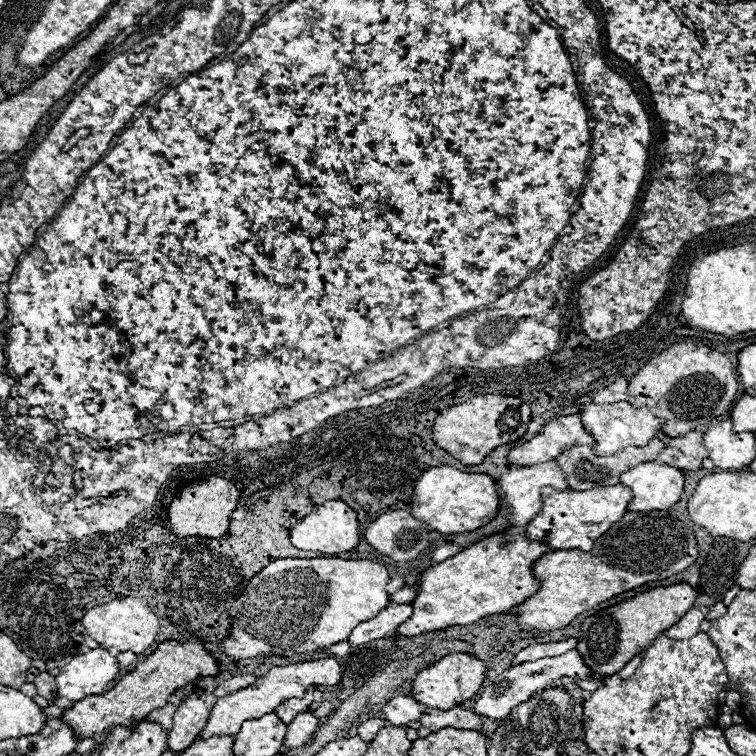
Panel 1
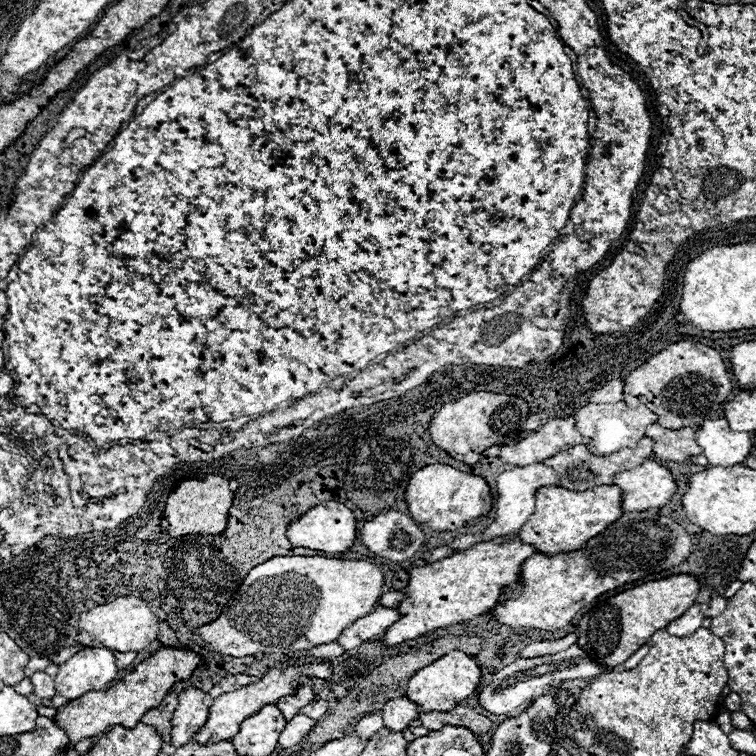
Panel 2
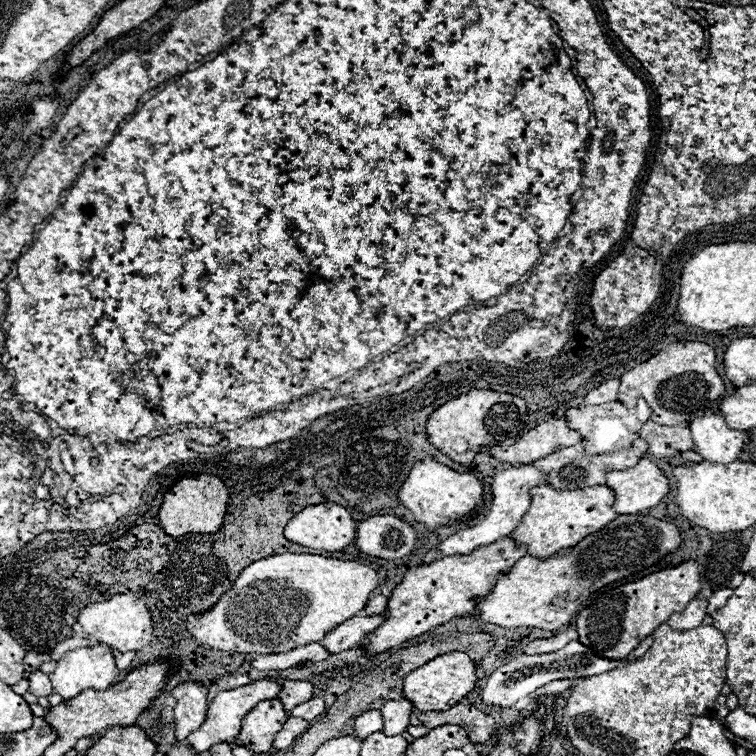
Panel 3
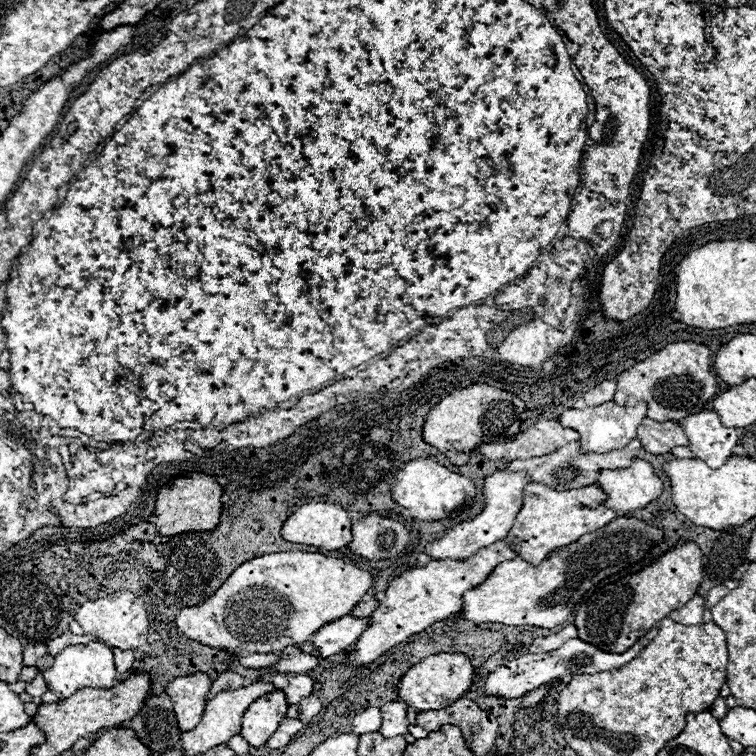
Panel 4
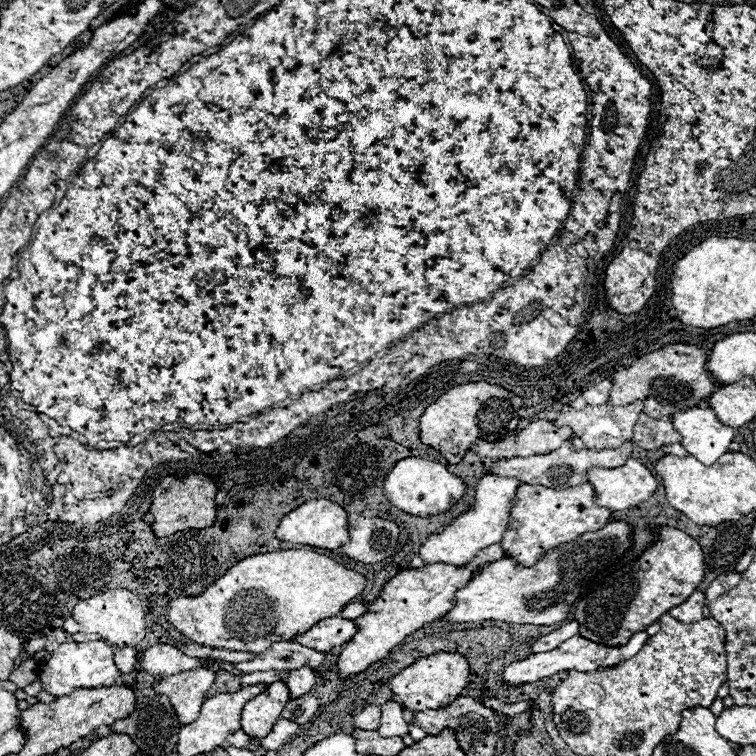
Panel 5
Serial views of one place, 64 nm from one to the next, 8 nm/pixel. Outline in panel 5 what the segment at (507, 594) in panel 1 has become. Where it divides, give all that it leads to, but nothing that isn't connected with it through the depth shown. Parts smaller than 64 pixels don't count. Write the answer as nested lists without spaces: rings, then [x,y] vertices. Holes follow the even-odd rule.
[[[494,544],[486,550],[480,550],[478,556],[464,568],[448,564],[426,564],[416,570],[402,570],[398,576],[390,578],[376,600],[370,602],[368,612],[362,614],[362,618],[354,620],[358,632],[354,634],[354,638],[350,638],[350,642],[346,642],[346,646],[342,646],[338,654],[338,674],[342,678],[350,678],[364,672],[370,664],[386,658],[386,654],[406,636],[420,630],[428,622],[440,620],[450,608],[454,608],[454,592],[470,580],[472,572],[500,558],[504,558],[504,552],[500,544]]]

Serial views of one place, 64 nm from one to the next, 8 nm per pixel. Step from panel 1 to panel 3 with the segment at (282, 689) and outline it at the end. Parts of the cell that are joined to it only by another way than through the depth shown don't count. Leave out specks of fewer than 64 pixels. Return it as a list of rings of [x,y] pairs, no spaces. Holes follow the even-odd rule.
[[[256,680],[256,682],[246,684],[242,688],[236,688],[236,690],[222,690],[222,692],[218,692],[218,696],[208,704],[206,720],[202,722],[202,726],[194,734],[190,734],[186,738],[186,744],[192,746],[192,750],[196,754],[200,754],[200,752],[210,750],[214,744],[234,740],[238,736],[238,732],[240,732],[240,720],[246,716],[246,712],[250,712],[260,700],[276,698],[280,688],[282,686],[278,682],[274,682],[274,680]]]

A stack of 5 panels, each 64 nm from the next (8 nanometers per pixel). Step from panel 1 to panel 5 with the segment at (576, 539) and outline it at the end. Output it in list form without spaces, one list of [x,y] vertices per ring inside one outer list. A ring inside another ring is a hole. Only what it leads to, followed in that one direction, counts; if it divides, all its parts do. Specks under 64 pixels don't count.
[[[580,484],[566,490],[554,490],[546,486],[528,486],[518,488],[518,498],[514,498],[514,510],[510,510],[510,526],[500,540],[506,556],[516,560],[520,566],[534,566],[540,554],[576,540],[580,534],[600,530],[610,520],[610,510],[594,504],[594,490],[590,484]]]

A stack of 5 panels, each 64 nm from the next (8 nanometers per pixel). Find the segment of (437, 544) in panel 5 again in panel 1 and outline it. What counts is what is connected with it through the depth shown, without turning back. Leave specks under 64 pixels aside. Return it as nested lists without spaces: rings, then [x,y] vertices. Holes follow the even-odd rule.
[[[544,462],[536,466],[522,466],[510,470],[498,478],[498,486],[502,490],[512,528],[528,524],[540,512],[540,490],[544,486],[568,490],[564,474],[560,466],[556,466],[556,462]]]

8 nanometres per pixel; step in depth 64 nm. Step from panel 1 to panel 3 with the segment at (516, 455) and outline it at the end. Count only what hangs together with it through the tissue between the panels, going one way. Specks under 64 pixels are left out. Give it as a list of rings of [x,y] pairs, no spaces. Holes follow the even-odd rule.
[[[550,418],[546,422],[540,422],[536,428],[526,432],[516,444],[500,444],[500,446],[490,446],[488,454],[492,458],[498,458],[502,462],[534,462],[540,460],[560,448],[574,446],[582,442],[582,436],[576,430],[570,430],[564,420]]]

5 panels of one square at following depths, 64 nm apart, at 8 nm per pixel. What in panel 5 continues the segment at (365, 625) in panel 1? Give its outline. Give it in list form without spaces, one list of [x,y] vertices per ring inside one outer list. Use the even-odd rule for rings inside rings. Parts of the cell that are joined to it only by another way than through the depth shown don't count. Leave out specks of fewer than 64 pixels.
[[[334,616],[318,622],[318,626],[312,626],[304,634],[294,636],[292,642],[302,642],[302,646],[310,646],[314,650],[322,650],[328,654],[340,648],[344,642],[348,642],[354,636],[354,630],[356,626],[352,620]]]

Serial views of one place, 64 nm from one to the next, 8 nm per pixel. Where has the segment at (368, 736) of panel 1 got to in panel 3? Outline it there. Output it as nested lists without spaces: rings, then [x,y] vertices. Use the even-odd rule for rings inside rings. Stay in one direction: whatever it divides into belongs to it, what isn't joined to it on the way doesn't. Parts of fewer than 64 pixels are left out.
[[[368,710],[362,716],[356,718],[354,722],[354,734],[358,738],[366,738],[372,732],[382,730],[382,718],[380,718],[380,710]]]

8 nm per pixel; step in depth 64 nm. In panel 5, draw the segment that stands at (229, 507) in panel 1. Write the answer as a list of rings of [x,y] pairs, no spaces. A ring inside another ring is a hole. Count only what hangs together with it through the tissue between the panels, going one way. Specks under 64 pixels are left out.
[[[188,474],[188,476],[166,476],[158,482],[158,486],[154,488],[152,494],[152,504],[150,504],[150,514],[152,514],[152,532],[158,538],[176,534],[180,530],[188,530],[188,528],[208,528],[214,524],[216,520],[216,484],[204,476],[204,474]]]

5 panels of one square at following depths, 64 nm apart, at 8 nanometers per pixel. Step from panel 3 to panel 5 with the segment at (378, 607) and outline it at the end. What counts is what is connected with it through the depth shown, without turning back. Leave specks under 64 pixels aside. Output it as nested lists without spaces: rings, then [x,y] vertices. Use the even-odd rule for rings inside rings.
[[[356,600],[356,602],[350,602],[350,606],[346,606],[346,610],[342,610],[340,616],[348,618],[348,620],[354,620],[354,618],[358,618],[364,612],[366,612],[366,606],[362,606],[362,602]]]

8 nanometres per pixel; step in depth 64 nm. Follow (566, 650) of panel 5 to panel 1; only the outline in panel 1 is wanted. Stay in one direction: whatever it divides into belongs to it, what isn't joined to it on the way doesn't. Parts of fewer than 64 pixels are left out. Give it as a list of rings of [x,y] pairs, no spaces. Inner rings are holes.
[[[568,650],[566,654],[560,654],[560,656],[542,658],[542,660],[534,660],[534,662],[524,662],[524,664],[518,664],[518,666],[512,666],[512,668],[504,670],[500,676],[496,676],[490,682],[490,686],[482,688],[480,698],[474,704],[474,712],[480,714],[480,716],[504,720],[510,714],[512,708],[526,702],[532,694],[536,694],[538,690],[550,686],[550,682],[554,682],[558,678],[564,678],[564,676],[574,678],[574,680],[584,680],[584,678],[592,676],[592,670],[584,664],[578,650]]]

